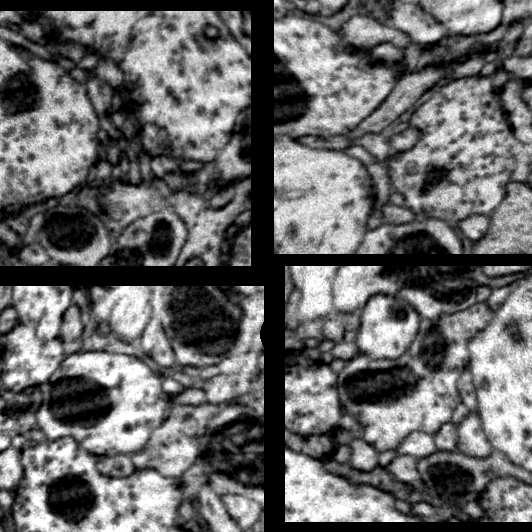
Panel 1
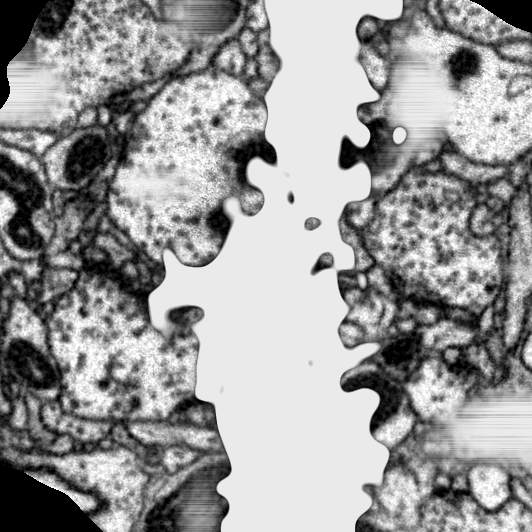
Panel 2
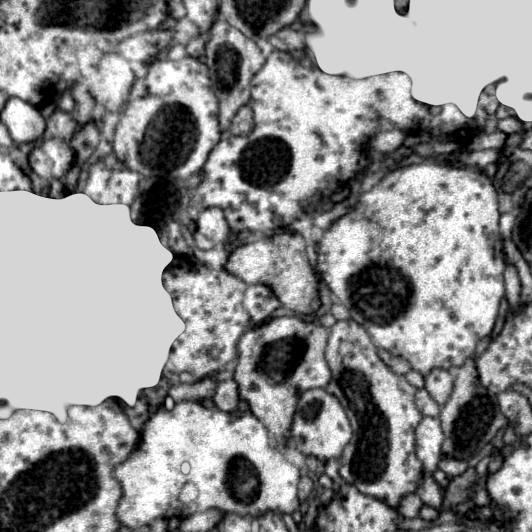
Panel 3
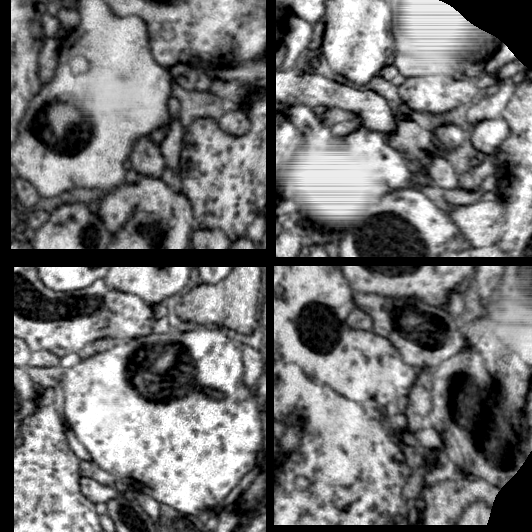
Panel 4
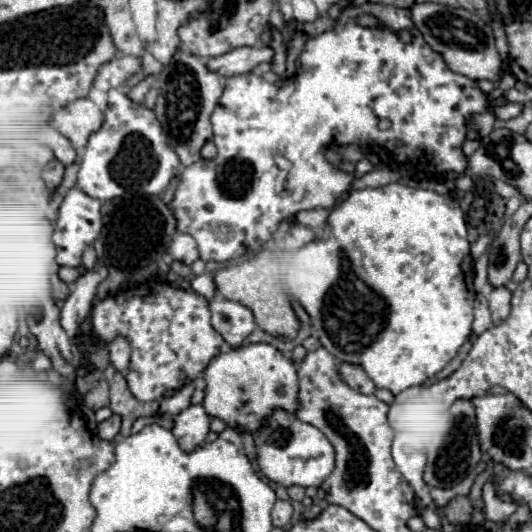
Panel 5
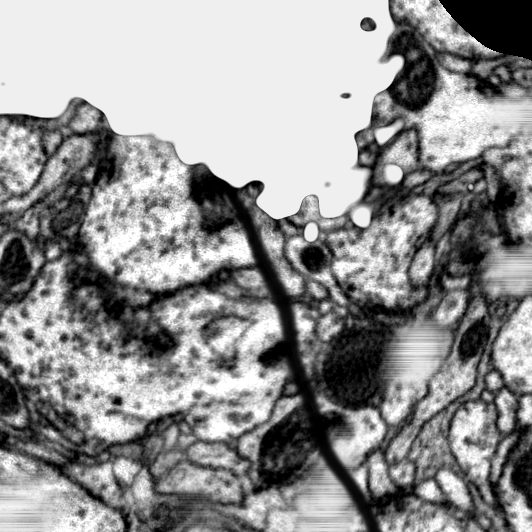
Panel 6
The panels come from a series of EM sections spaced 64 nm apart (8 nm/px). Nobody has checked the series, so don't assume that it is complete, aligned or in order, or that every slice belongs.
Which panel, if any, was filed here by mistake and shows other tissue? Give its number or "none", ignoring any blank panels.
none

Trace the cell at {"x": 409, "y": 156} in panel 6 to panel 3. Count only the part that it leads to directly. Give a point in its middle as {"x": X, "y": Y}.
{"x": 227, "y": 395}

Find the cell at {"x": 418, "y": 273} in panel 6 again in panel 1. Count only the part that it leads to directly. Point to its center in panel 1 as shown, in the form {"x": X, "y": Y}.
{"x": 403, "y": 142}

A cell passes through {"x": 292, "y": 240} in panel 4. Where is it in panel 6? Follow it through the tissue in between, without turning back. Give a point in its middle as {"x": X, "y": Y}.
{"x": 329, "y": 324}

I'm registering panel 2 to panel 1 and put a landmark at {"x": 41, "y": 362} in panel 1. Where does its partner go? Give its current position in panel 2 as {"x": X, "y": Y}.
{"x": 424, "y": 400}

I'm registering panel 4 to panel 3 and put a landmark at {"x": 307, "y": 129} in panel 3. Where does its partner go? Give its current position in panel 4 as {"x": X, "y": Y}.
{"x": 333, "y": 378}

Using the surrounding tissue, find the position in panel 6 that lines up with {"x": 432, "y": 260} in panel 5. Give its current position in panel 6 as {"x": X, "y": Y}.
{"x": 130, "y": 194}

